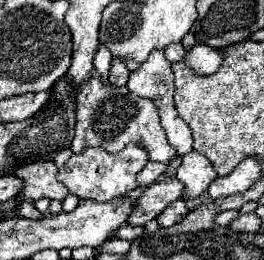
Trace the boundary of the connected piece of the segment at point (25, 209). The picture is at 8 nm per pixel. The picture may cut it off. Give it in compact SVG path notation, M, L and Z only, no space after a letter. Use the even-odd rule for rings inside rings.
M21 201L17 211L19 211L19 217L25 217L25 219L43 219L43 217L51 215L51 213L45 213L45 215L39 213L31 201Z

